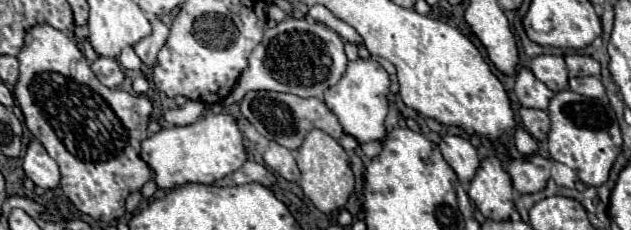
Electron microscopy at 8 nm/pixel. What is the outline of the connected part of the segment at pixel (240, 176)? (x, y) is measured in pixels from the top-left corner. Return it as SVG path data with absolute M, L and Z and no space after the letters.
M248 159L248 161L246 161L240 169L236 169L234 173L226 175L224 179L220 179L216 185L228 187L228 185L244 185L244 183L252 183L252 181L262 183L262 185L266 185L266 187L276 185L274 173L270 173L264 165L260 165L260 163L252 161L252 159Z

